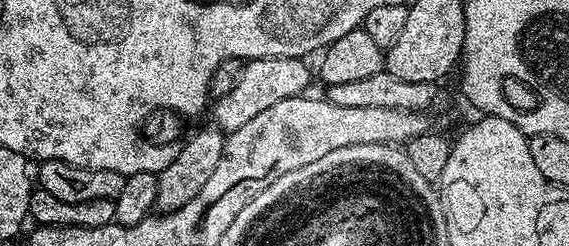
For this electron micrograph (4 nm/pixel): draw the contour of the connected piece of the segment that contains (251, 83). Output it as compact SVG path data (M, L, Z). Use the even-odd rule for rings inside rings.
M297 56L296 58L256 58L255 60L248 60L243 63L242 72L238 76L238 81L236 81L235 85L232 87L232 90L228 91L228 94L225 94L224 97L220 97L215 99L212 104L212 108L214 105L214 120L212 120L213 127L221 130L223 133L229 134L235 132L236 130L240 130L240 126L245 126L245 124L250 121L252 118L256 118L256 114L261 114L263 110L269 110L271 106L276 106L276 102L284 102L284 98L292 98L293 96L301 96L303 93L307 91L306 87L310 84L310 72L312 76L312 68L306 65L307 61L303 59L301 56Z

